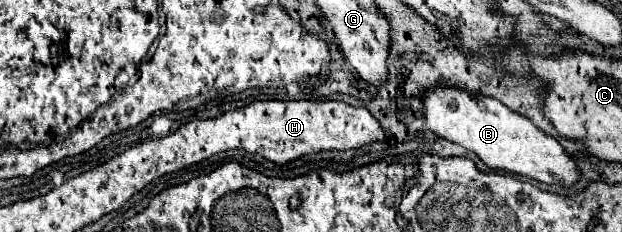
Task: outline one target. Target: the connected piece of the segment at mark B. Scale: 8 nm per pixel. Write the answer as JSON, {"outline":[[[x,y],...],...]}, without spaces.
{"outline":[[[439,83],[423,89],[421,103],[423,119],[431,133],[477,153],[477,157],[491,169],[519,173],[553,185],[571,185],[579,177],[577,165],[553,137],[539,131],[527,117],[511,111],[497,99],[483,95],[473,97],[461,87]]]}

